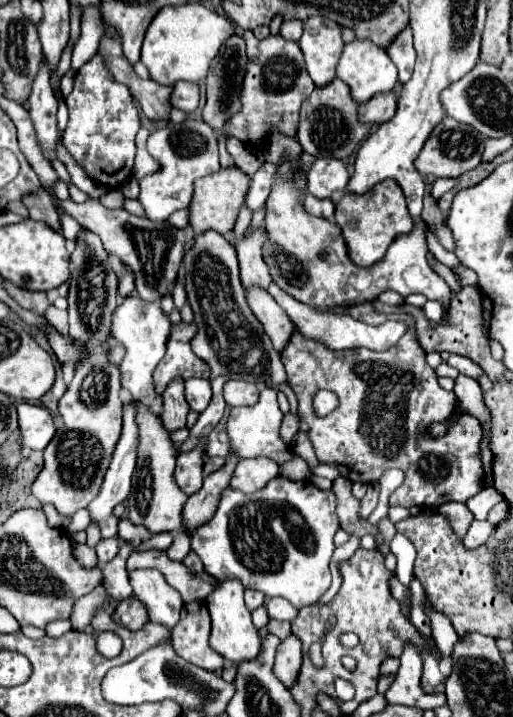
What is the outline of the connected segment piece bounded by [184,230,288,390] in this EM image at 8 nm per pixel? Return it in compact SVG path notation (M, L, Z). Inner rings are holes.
M206 230L202 234L196 234L192 248L184 256L184 268L186 268L184 284L186 284L188 304L192 306L194 324L198 326L198 332L192 338L192 350L196 356L200 356L210 366L210 380L214 380L218 376L232 378L232 362L234 362L232 350L236 350L238 346L234 346L236 340L230 334L230 330L234 330L230 326L230 320L242 320L242 330L246 330L250 334L258 334L258 338L262 342L262 350L266 352L264 370L258 376L258 382L264 386L276 388L276 390L280 384L286 384L288 378L286 378L284 366L280 362L280 356L274 352L270 338L266 336L262 324L252 314L252 310L246 302L246 294L240 284L240 278L238 278L238 258L236 258L234 246L216 230ZM224 330L228 332L228 346L226 348L222 348L222 332Z

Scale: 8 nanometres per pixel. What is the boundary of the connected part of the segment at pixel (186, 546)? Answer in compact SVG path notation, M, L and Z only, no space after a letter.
M182 530L182 532L174 538L174 542L172 542L172 546L166 550L166 554L170 556L170 560L182 560L188 552L190 552L190 532L188 532L188 530Z

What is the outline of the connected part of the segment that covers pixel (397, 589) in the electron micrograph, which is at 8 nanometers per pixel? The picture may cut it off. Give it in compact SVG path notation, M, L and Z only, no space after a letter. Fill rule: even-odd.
M396 576L390 580L390 592L392 592L392 596L394 596L398 602L404 602L404 600L410 602L410 592L408 592L408 588L404 588Z

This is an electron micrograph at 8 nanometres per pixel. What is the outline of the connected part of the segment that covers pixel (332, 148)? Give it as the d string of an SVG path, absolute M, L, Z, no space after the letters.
M334 78L330 84L314 88L314 92L308 96L308 100L302 104L302 110L300 110L298 142L302 150L316 158L318 156L338 158L338 160L348 158L370 132L370 126L358 122L356 110L358 110L358 104L350 100L350 92L342 80Z

